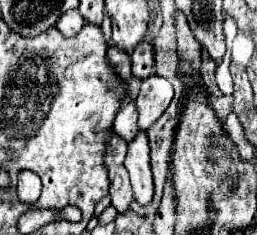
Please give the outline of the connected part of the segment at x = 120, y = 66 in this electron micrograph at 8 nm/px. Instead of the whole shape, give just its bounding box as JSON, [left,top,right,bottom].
[108,46,132,82]

